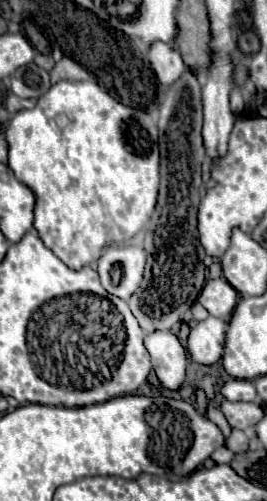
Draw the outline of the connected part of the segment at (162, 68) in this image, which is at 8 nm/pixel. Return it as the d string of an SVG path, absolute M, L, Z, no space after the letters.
M163 43L151 45L149 59L151 59L151 67L163 87L173 85L185 71L185 63L183 63L181 55L175 49L171 49L169 45L163 45Z

